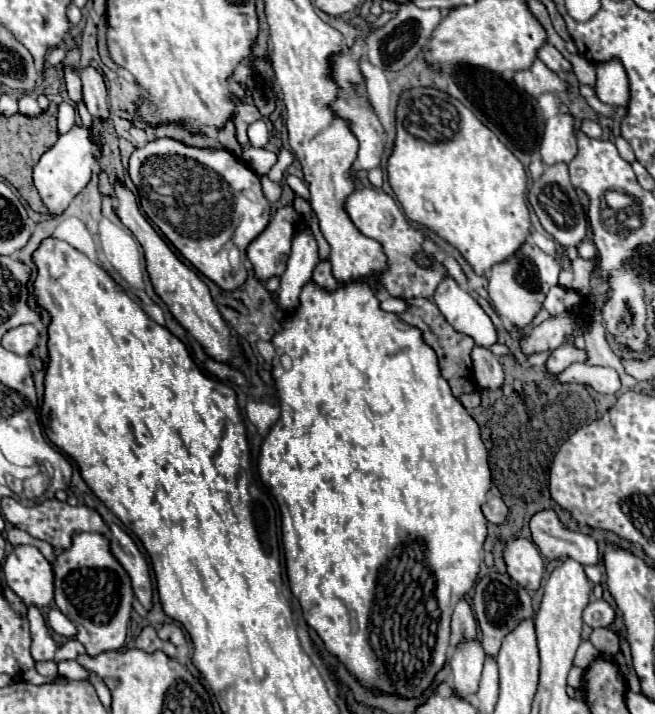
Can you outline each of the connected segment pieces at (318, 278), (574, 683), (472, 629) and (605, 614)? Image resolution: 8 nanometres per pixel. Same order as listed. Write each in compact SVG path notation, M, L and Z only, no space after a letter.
M330 260L318 262L318 266L314 268L312 280L314 280L316 284L320 284L322 288L326 288L326 290L336 290L336 288L340 286L340 282L338 282L338 280L334 278L334 274L332 274L332 264L330 264Z
M573 666L569 672L567 678L567 682L568 682L567 692L571 698L574 698L576 688L582 687L583 673L584 670L577 666Z
M458 600L454 614L452 614L452 648L460 644L462 640L476 638L476 620L472 614L472 608L466 600Z
M594 600L586 606L582 618L592 628L604 628L614 622L614 608L604 600Z

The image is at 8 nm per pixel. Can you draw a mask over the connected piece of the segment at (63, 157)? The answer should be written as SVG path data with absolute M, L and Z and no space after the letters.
M72 126L66 134L62 134L56 144L42 154L40 162L34 166L34 186L38 188L44 204L52 214L62 214L72 198L80 194L92 178L92 170L98 166L96 154L102 150L102 136L98 126Z

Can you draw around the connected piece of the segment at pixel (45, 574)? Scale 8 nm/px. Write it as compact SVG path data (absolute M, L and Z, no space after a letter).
M16 546L4 562L4 580L10 590L26 604L44 608L54 600L52 564L36 546Z

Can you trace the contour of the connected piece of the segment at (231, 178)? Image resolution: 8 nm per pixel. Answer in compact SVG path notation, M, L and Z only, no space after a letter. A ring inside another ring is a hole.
M158 138L158 140L154 140L154 142L148 142L144 148L138 148L138 150L136 150L136 152L130 156L130 178L134 180L134 184L136 184L138 192L140 192L140 206L142 206L142 210L146 212L146 216L148 216L148 218L150 218L150 220L152 220L152 222L154 222L154 224L156 224L156 226L162 230L162 234L164 234L164 236L166 236L166 238L168 238L168 240L170 240L170 242L172 242L172 244L174 244L174 246L180 250L180 254L182 254L186 260L190 260L190 264L192 264L196 270L200 270L200 272L202 272L206 278L210 278L214 284L218 284L222 290L228 290L228 292L232 292L232 290L240 288L240 286L246 282L246 278L248 278L248 272L246 272L246 268L244 268L244 264L242 264L242 260L244 260L244 254L246 254L246 248L248 248L248 244L252 242L252 238L256 238L256 236L258 236L258 234L260 234L260 232L262 232L262 230L268 226L268 222L270 222L270 204L268 204L268 200L264 198L264 194L262 194L260 178L256 176L256 172L252 172L252 170L250 170L250 168L248 168L248 166L246 166L246 164L244 164L244 162L242 162L238 156L234 156L234 154L232 154L232 152L228 152L226 148L194 148L194 146L188 146L188 144L184 144L184 142L180 142L180 140L174 140L174 138ZM246 190L252 190L252 192L256 192L256 196L258 196L260 200L258 200L258 202L250 202L250 200L246 198ZM244 216L254 216L254 224L252 224L248 218L244 218ZM234 246L236 246L236 248L238 248L238 252L242 254L242 260L240 260L240 264L238 264L238 266L234 266L234 264L230 262L230 250L232 250Z

